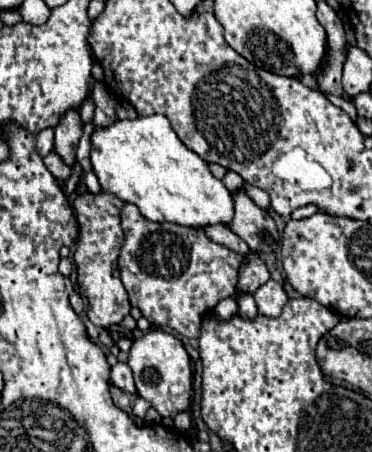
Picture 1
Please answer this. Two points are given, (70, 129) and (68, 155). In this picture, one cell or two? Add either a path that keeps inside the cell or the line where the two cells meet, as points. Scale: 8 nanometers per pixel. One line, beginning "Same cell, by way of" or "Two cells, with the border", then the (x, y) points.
Same cell, by way of (63, 142)

